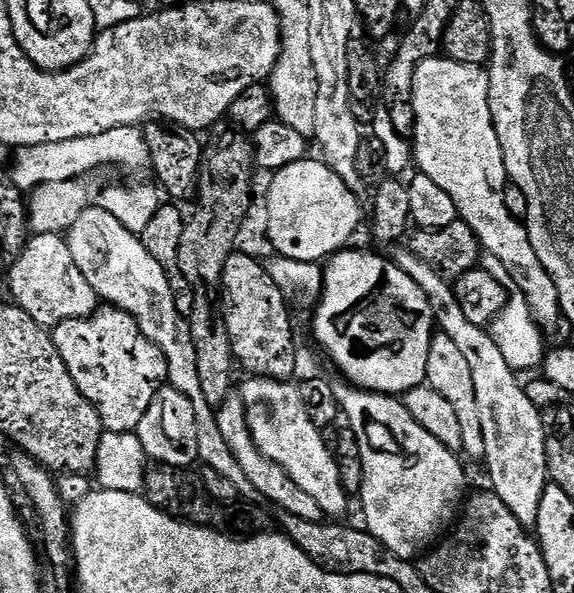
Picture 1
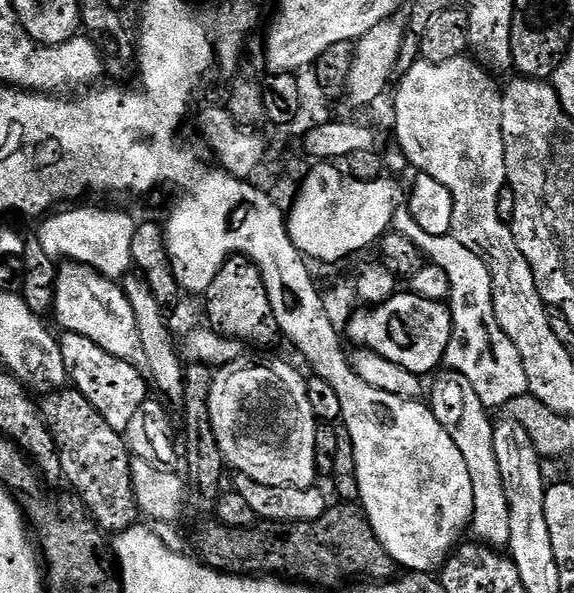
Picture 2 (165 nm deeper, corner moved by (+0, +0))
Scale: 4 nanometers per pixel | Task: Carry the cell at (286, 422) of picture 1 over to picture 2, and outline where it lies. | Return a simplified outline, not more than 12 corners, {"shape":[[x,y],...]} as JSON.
{"shape":[[288,364],[217,375],[225,465],[262,486],[317,483],[318,423]]}

